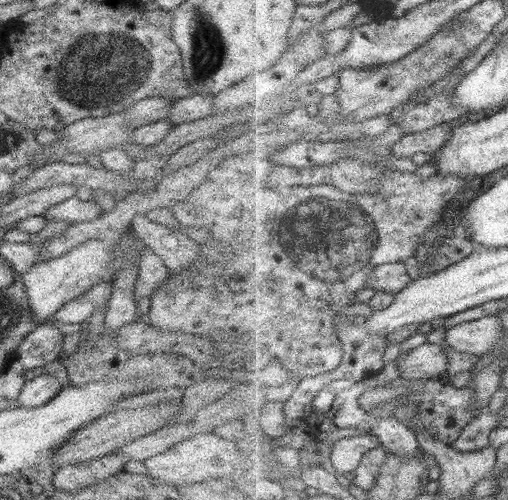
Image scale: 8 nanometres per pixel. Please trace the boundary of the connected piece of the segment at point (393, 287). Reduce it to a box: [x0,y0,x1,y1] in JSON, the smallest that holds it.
[367,262,413,295]

